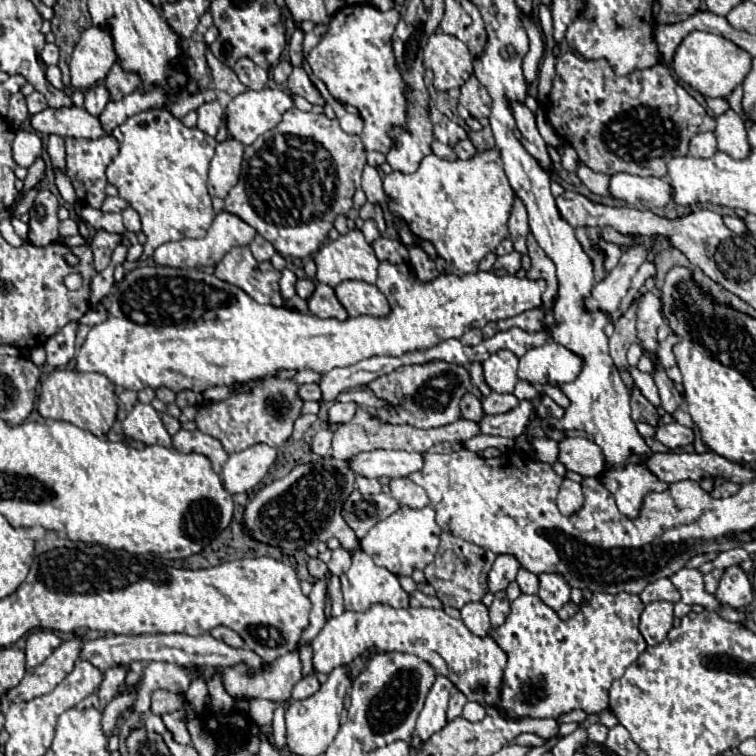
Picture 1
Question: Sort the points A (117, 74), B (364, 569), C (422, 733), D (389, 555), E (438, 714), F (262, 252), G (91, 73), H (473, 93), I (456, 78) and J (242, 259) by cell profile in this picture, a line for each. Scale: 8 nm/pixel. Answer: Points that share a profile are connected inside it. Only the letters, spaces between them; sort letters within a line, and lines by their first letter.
A
B
C E
D
F
G
H
I
J

